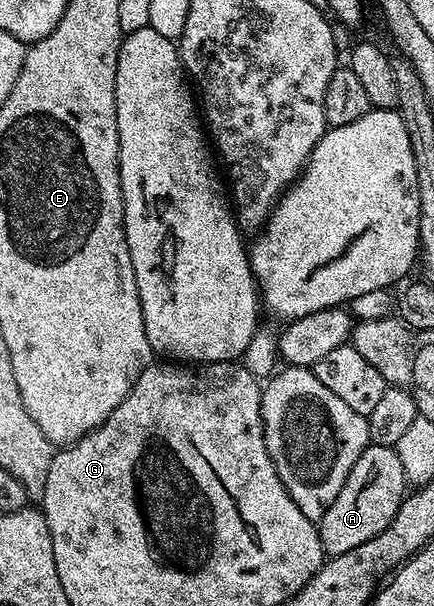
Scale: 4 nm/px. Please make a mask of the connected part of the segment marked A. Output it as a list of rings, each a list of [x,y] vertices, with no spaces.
[[[367,446],[357,457],[357,465],[349,469],[341,493],[337,493],[333,505],[317,521],[324,552],[328,556],[349,553],[349,549],[357,549],[357,545],[365,545],[365,541],[377,537],[391,524],[408,491],[405,469],[396,448]]]

